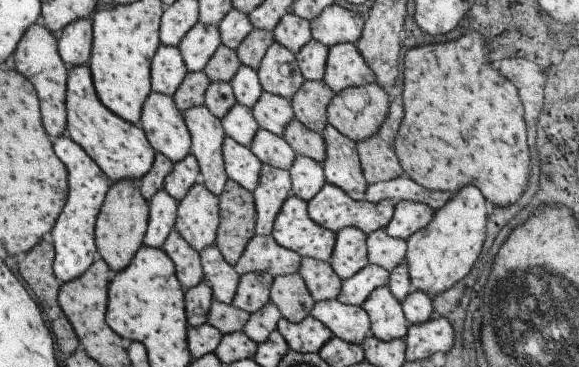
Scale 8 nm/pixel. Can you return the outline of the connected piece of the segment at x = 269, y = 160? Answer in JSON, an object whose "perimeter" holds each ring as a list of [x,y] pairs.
{"perimeter":[[[263,128],[257,130],[249,149],[263,164],[271,164],[282,170],[288,170],[296,158],[294,149],[283,136],[278,136]]]}

